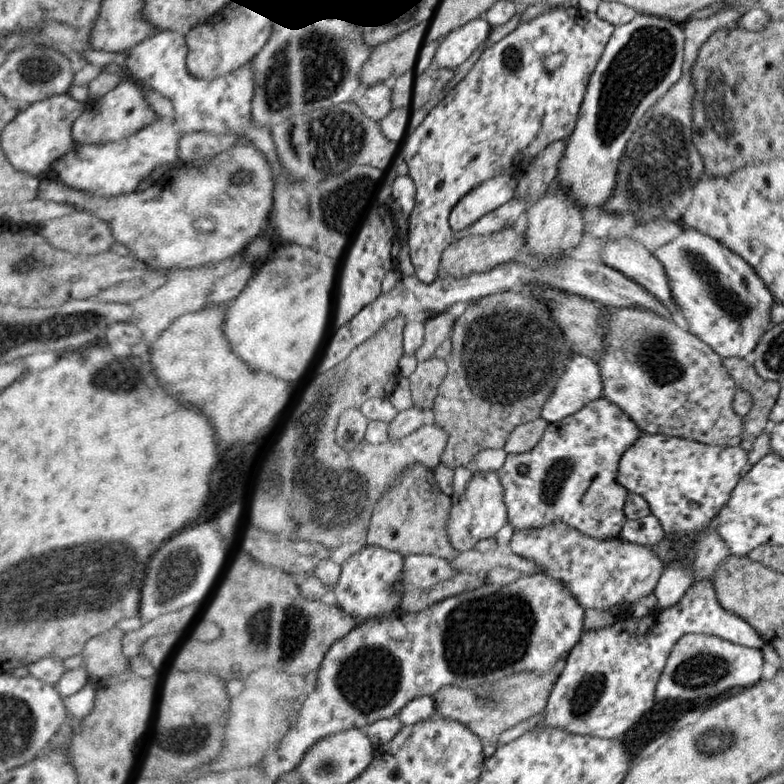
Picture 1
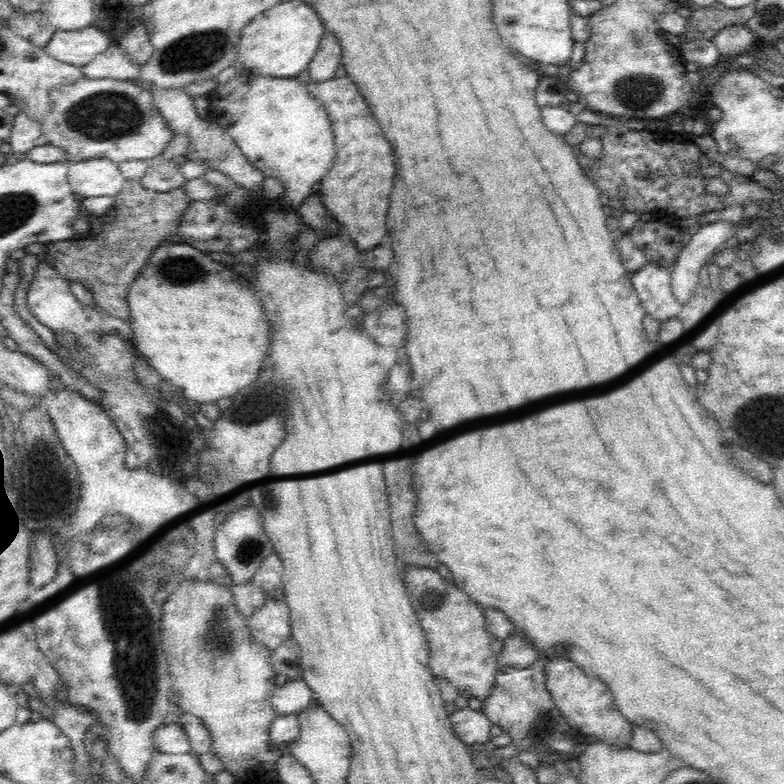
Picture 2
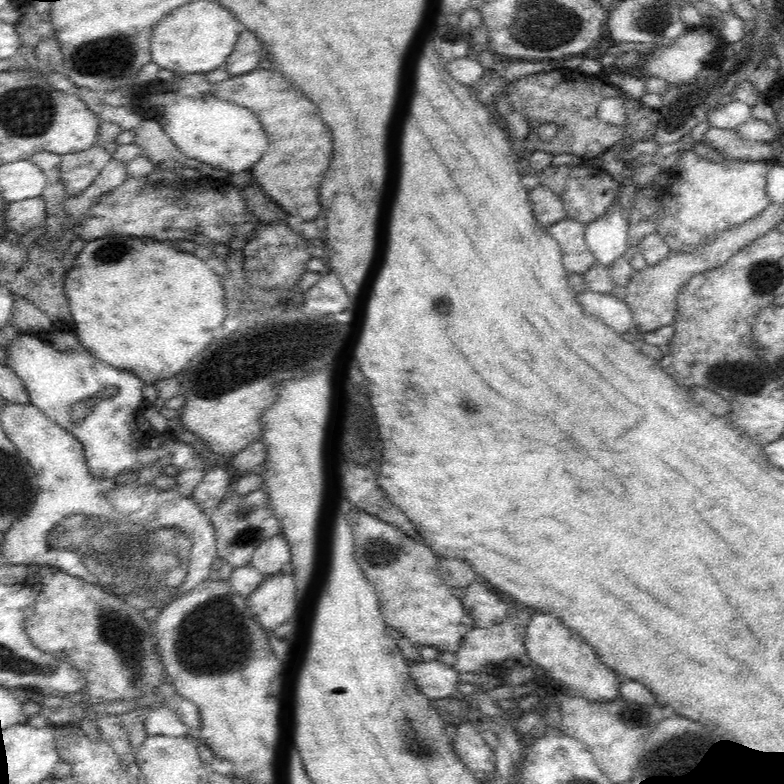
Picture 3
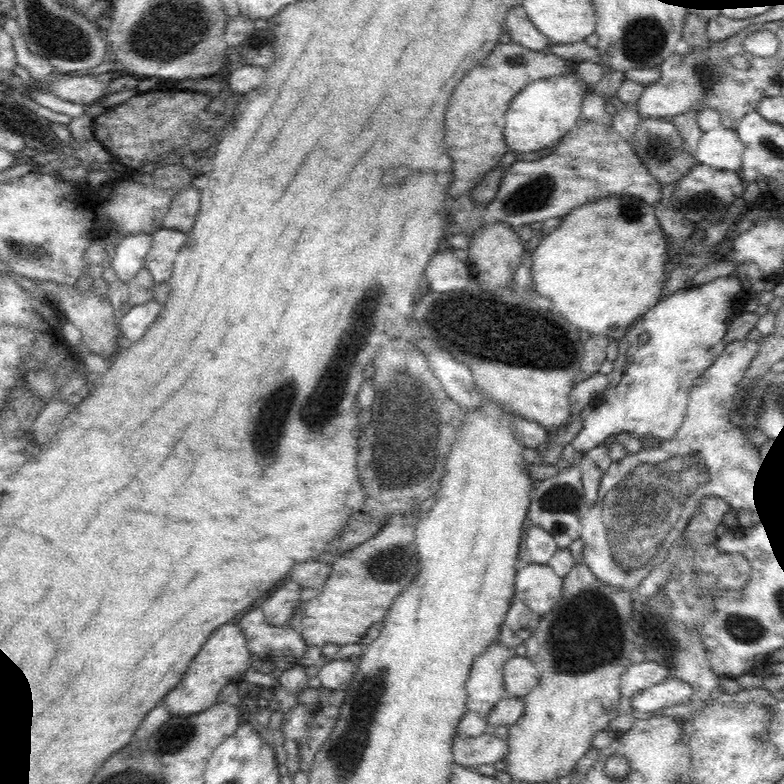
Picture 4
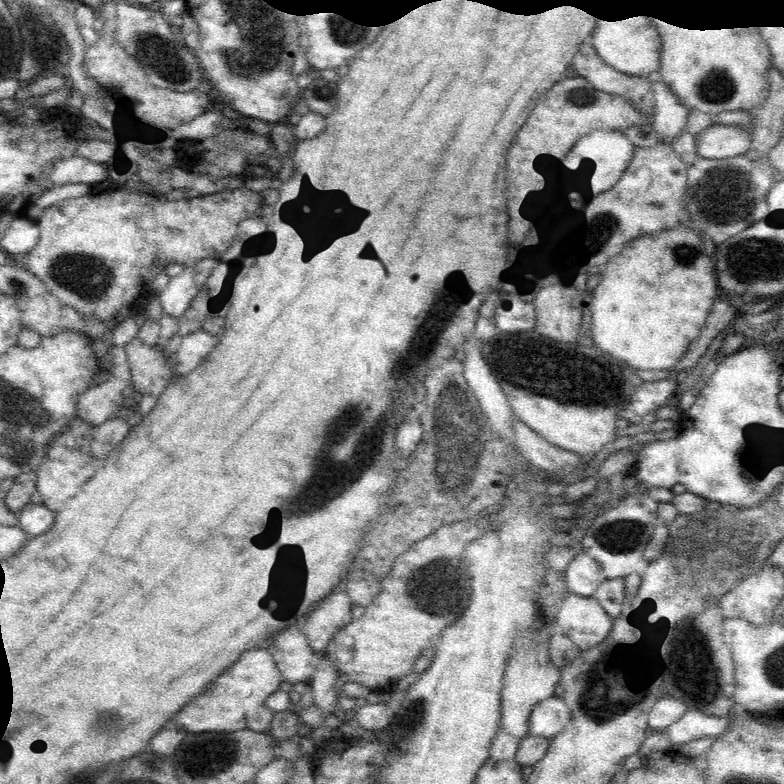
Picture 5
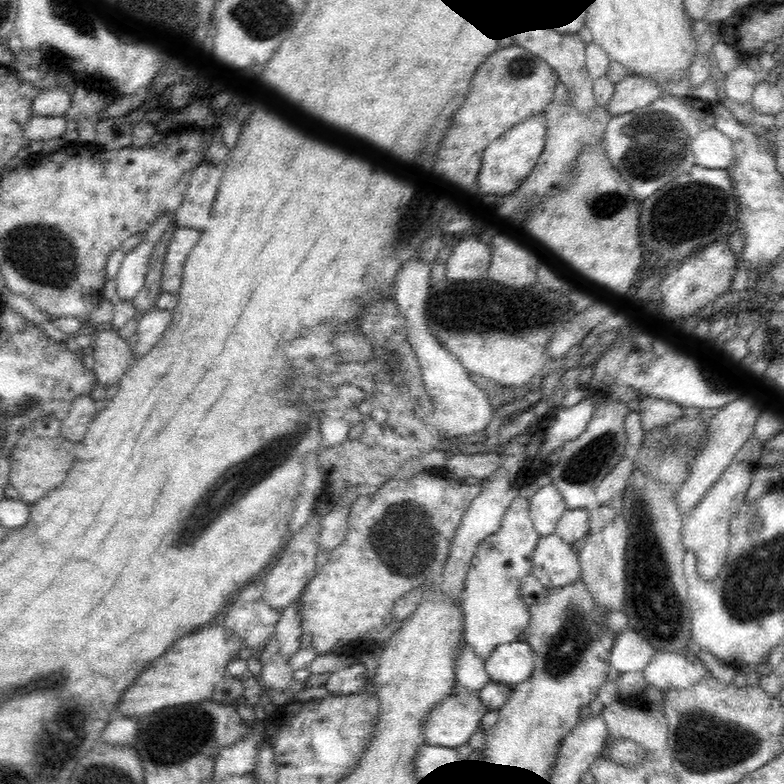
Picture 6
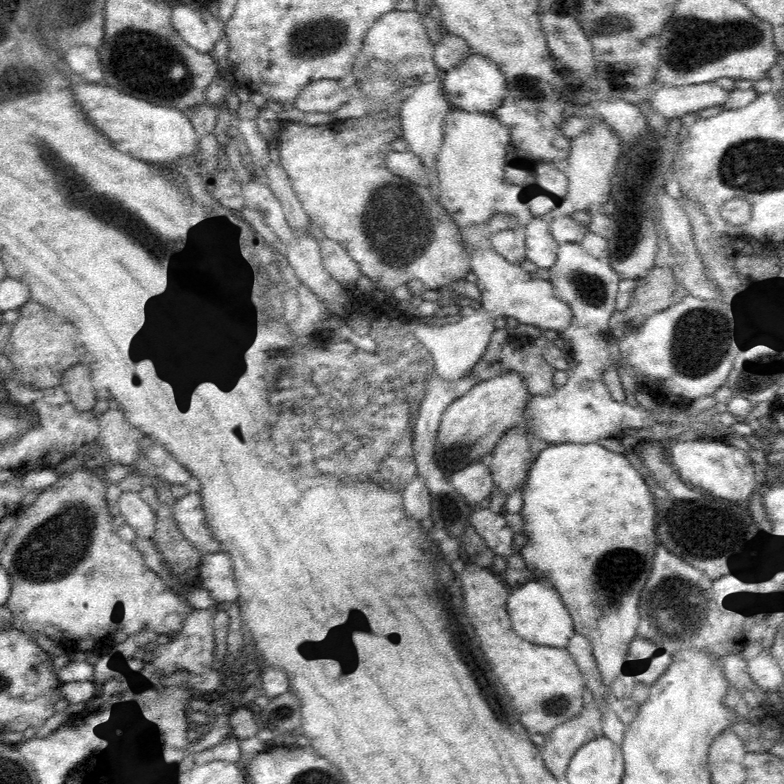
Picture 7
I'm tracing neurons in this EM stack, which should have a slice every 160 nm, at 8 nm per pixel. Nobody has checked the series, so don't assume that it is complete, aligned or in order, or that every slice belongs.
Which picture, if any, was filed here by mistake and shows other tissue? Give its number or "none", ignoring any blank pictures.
1

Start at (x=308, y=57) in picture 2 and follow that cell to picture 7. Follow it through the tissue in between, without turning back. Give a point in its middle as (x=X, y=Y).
(x=594, y=774)

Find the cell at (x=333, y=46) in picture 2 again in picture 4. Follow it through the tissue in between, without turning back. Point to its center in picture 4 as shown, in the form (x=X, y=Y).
(x=523, y=32)

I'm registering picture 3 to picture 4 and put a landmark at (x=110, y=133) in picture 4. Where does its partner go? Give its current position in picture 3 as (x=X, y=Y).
(x=609, y=114)

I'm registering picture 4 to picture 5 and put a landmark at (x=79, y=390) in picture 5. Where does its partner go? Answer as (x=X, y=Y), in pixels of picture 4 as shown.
(x=33, y=369)

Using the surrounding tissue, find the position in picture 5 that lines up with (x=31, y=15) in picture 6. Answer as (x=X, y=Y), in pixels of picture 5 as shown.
(x=90, y=62)

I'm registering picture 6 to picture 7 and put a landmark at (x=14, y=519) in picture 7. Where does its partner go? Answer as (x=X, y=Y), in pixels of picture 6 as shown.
(x=16, y=292)

